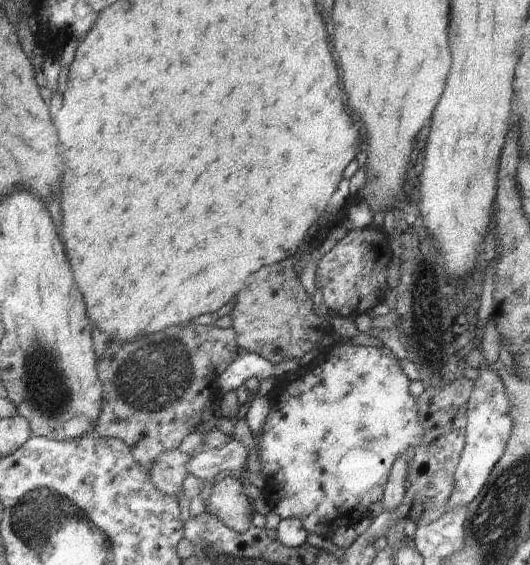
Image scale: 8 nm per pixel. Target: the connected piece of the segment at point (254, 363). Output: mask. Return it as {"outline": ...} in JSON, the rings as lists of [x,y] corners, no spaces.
{"outline":[[[247,352],[243,356],[240,355],[228,366],[227,370],[222,372],[217,389],[224,394],[228,391],[236,391],[250,378],[261,381],[268,380],[268,378],[279,379],[287,374],[294,375],[300,368],[299,360],[290,360],[274,365],[255,353]]]}

